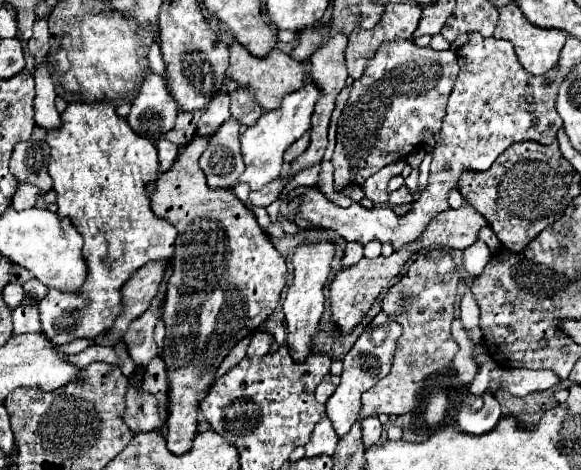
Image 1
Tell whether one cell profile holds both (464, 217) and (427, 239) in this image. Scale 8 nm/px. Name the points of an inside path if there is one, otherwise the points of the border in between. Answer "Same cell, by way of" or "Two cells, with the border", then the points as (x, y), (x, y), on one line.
Same cell, by way of (448, 231)

